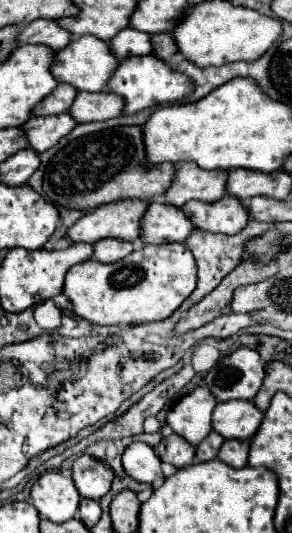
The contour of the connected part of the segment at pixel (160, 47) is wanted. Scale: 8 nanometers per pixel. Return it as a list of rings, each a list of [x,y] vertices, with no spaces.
[[[154,34],[152,44],[154,44],[154,54],[162,60],[170,60],[174,54],[180,52],[172,34]]]

